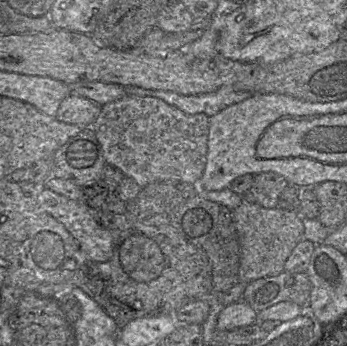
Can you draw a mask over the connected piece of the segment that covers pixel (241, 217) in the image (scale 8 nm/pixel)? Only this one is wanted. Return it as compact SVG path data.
M243 201L233 211L233 220L240 245L240 282L275 276L284 271L284 264L295 248L304 240L304 224L297 211L279 207L264 208L258 204Z

